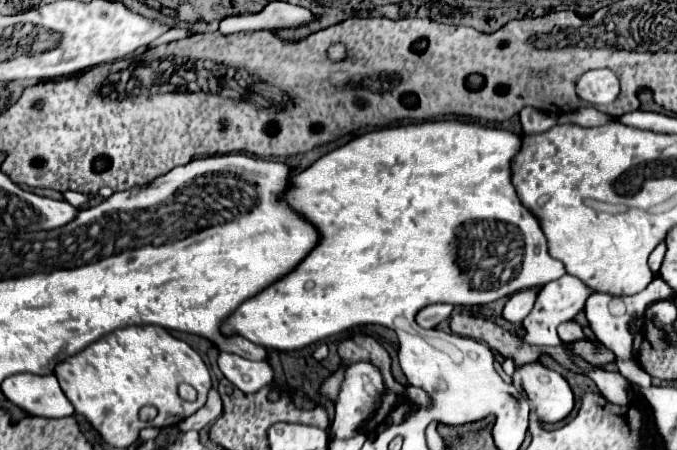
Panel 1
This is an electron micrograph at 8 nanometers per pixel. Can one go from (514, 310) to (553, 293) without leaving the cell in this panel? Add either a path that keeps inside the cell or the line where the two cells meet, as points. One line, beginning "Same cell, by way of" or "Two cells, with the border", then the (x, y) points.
Two cells, with the border (521, 325), (523, 319), (527, 317), (529, 313), (531, 313), (533, 307), (535, 306), (535, 303), (537, 302), (538, 289)

